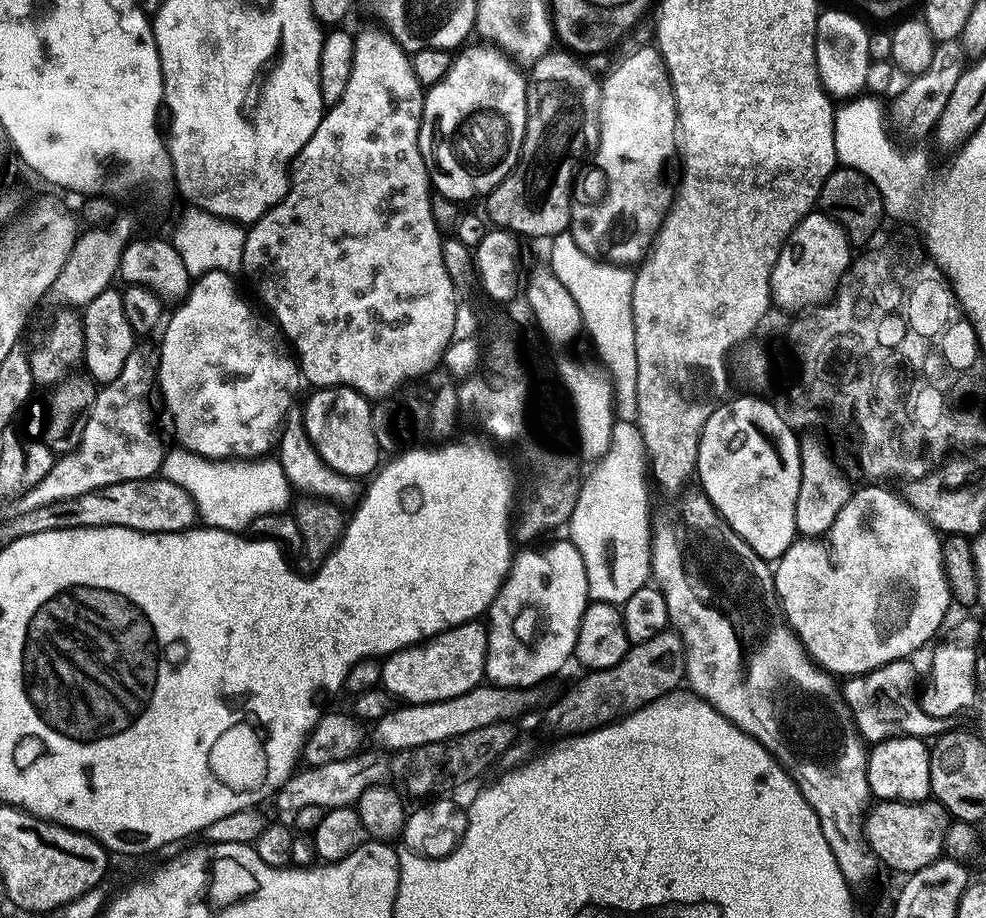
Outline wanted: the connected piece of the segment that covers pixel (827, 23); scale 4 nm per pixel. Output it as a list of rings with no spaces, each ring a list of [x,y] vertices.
[[[824,9],[816,17],[815,58],[820,82],[828,95],[836,100],[848,100],[864,89],[869,58],[869,29],[854,15],[844,10]]]

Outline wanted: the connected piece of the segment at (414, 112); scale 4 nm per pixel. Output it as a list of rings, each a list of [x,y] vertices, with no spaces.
[[[383,30],[376,32],[356,32],[354,36],[354,62],[350,70],[350,82],[346,82],[346,90],[342,98],[325,111],[322,122],[318,122],[318,130],[310,134],[310,142],[302,146],[302,150],[292,162],[288,177],[288,192],[270,211],[247,229],[244,237],[243,275],[252,279],[260,300],[269,308],[271,319],[284,333],[300,366],[301,377],[308,380],[316,388],[353,388],[368,397],[369,401],[380,402],[391,392],[403,389],[433,371],[441,363],[444,351],[452,343],[454,334],[457,281],[450,278],[444,261],[444,240],[440,228],[434,222],[432,213],[432,197],[434,189],[428,178],[428,167],[422,158],[422,150],[418,142],[420,119],[424,109],[425,89],[418,82],[412,69],[409,53],[403,46]]]

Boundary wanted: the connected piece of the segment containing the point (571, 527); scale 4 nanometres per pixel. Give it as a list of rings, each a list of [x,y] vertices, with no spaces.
[[[615,419],[606,454],[599,459],[581,481],[579,496],[567,525],[568,538],[582,555],[586,569],[588,597],[591,601],[623,605],[635,590],[647,585],[651,575],[652,514],[648,512],[646,486],[646,453],[641,430],[631,419]]]

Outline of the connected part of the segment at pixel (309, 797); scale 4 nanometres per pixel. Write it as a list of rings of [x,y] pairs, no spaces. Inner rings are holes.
[[[357,754],[348,760],[335,760],[329,764],[318,764],[305,767],[297,771],[280,787],[274,797],[276,808],[281,812],[283,819],[295,821],[298,810],[302,806],[318,806],[325,810],[355,805],[362,793],[375,784],[381,783],[384,777],[384,764],[380,760],[368,760],[364,764],[363,755]]]

